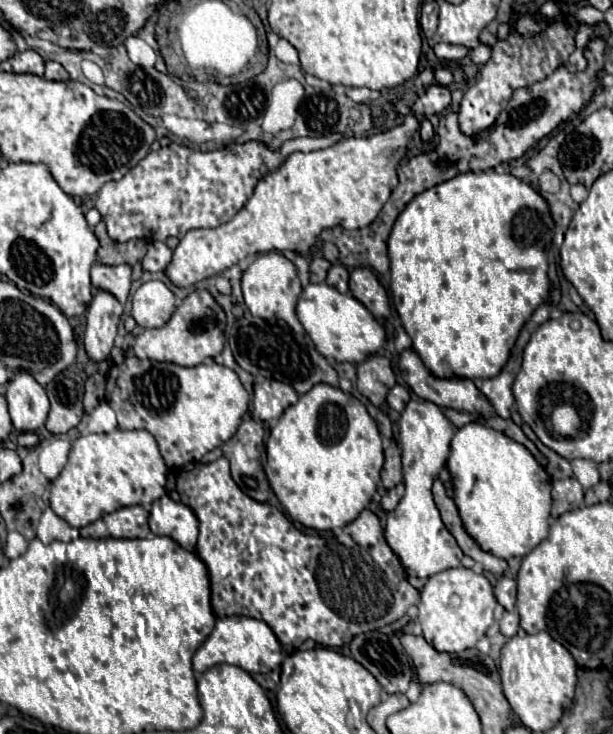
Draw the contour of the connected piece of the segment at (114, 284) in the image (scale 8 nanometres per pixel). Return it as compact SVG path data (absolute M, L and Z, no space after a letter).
M93 264L91 282L95 288L111 292L121 304L125 304L131 290L131 266L129 264L121 264L121 266Z

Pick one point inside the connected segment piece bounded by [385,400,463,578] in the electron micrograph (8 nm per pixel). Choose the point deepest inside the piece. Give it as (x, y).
(414, 530)

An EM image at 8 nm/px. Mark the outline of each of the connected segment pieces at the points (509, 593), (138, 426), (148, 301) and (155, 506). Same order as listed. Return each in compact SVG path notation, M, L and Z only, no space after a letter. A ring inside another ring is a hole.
M505 576L499 578L499 582L495 584L495 598L509 612L515 610L515 594L517 594L517 582Z
M127 356L121 366L113 366L107 374L107 402L117 412L119 428L123 430L147 430L159 444L161 456L169 468L185 466L189 462L199 462L207 452L219 448L227 442L239 428L243 416L249 410L251 396L243 388L239 376L221 364L199 364L193 368L169 364L169 362L153 362L139 360L135 356Z
M149 280L137 288L131 298L131 316L141 328L161 328L169 322L177 304L175 294L161 280Z
M167 494L151 504L149 528L157 536L173 538L177 544L181 544L181 548L189 552L195 550L199 534L197 516L189 506L171 500Z

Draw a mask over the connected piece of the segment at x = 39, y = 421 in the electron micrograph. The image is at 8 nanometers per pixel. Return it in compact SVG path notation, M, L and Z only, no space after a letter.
M17 372L7 384L7 402L13 426L21 432L35 432L41 428L49 414L49 398L43 386L29 376L29 372Z

